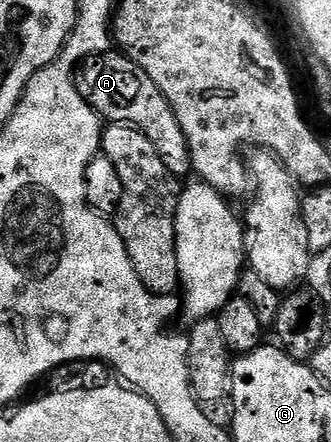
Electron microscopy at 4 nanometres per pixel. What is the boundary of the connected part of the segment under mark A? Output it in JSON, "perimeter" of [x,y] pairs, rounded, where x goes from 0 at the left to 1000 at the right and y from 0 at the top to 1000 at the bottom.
{"perimeter":[[[363,118],[281,122],[233,152],[227,183],[239,217],[251,217],[320,278],[405,285],[450,310],[456,326],[468,326],[468,344],[480,344],[492,371],[505,371],[520,394],[556,398],[580,387],[565,308],[553,308],[553,290],[541,290],[517,235],[505,235],[505,217],[468,199],[468,181],[456,181],[456,172],[444,172],[444,163],[432,163],[396,131]]]}

